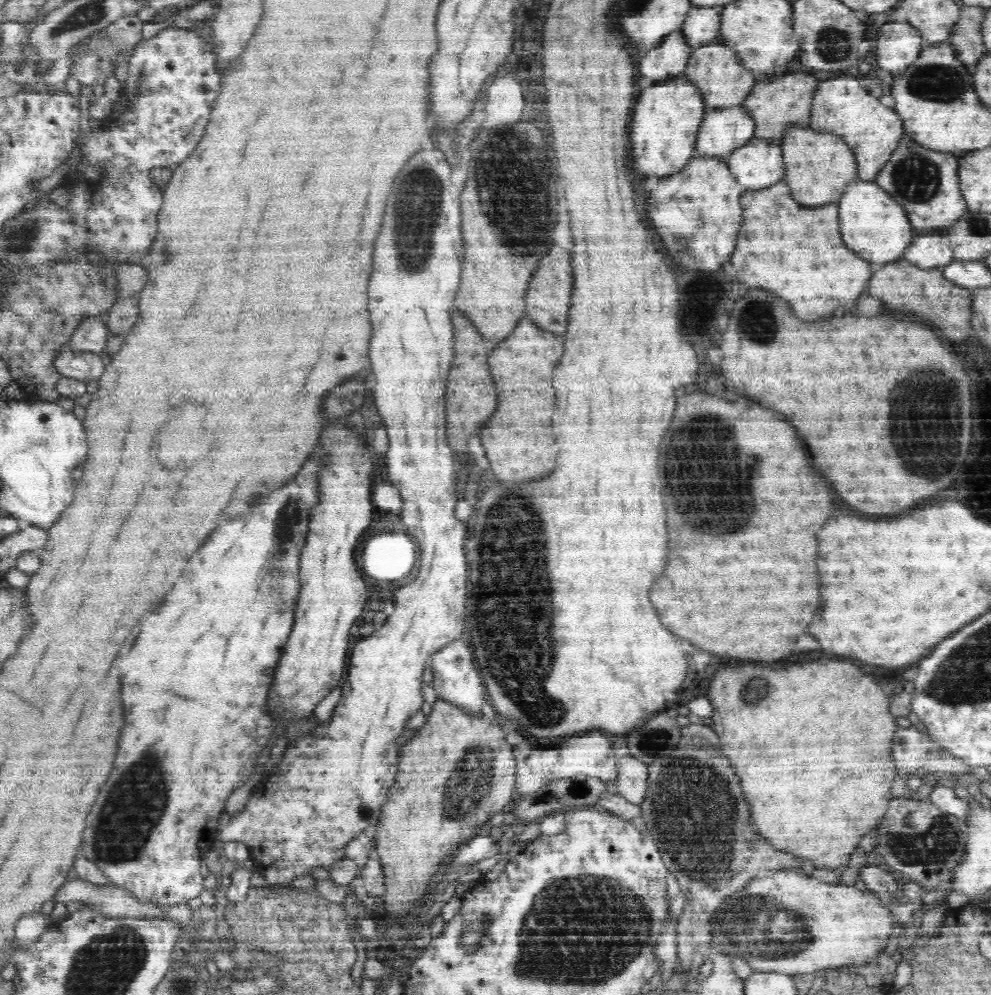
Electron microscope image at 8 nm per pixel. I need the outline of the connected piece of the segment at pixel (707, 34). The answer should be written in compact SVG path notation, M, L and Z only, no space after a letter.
M712 6L712 8L692 8L688 18L681 28L681 36L690 45L690 48L698 48L714 42L720 37L720 10L724 6Z

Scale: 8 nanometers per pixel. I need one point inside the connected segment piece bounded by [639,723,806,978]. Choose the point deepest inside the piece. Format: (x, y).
(711, 857)

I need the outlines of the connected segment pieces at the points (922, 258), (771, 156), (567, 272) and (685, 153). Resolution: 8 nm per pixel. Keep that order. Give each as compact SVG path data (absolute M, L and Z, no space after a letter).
M920 233L904 252L904 259L914 266L941 269L955 260L952 247L938 234Z
M756 137L750 138L744 146L740 146L739 149L727 155L726 162L728 162L728 168L732 170L732 176L736 178L736 182L750 190L772 186L784 178L782 148L768 144L768 142L760 142L760 140L756 140Z
M552 248L548 256L544 256L544 262L540 262L540 270L536 270L536 274L532 276L528 294L526 294L526 316L530 316L530 320L542 328L548 330L552 334L564 334L566 332L566 322L568 322L568 310L571 308L570 298L570 278L572 278L572 270L570 270L570 254L562 248Z
M683 76L646 88L636 100L630 128L634 170L644 176L670 176L687 166L696 156L696 138L706 113L704 107L700 92Z

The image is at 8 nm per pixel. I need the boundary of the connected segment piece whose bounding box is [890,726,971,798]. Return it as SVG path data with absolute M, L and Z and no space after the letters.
M911 726L908 728L898 727L894 732L894 740L891 750L892 758L894 759L895 779L892 785L893 798L900 798L900 796L906 796L910 794L910 788L906 783L906 779L910 774L923 774L928 776L928 773L936 775L938 773L949 772L951 774L964 774L970 773L971 768L968 767L961 758L954 756L948 749L944 749L941 743L938 743L930 735L918 731L916 727Z

